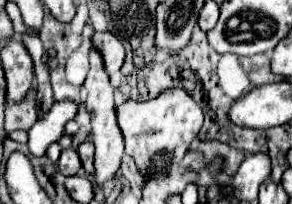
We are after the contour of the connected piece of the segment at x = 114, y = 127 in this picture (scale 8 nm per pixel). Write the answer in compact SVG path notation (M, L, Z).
M91 47L91 51L89 51L89 63L91 63L91 67L89 67L87 79L83 83L83 89L85 89L85 109L91 115L91 135L93 135L93 143L95 143L95 175L93 175L93 181L101 185L107 179L115 177L125 147L123 147L123 135L119 131L117 115L115 115L115 89L109 81L105 67L103 67L103 57L99 55L99 51L95 51L95 47Z

